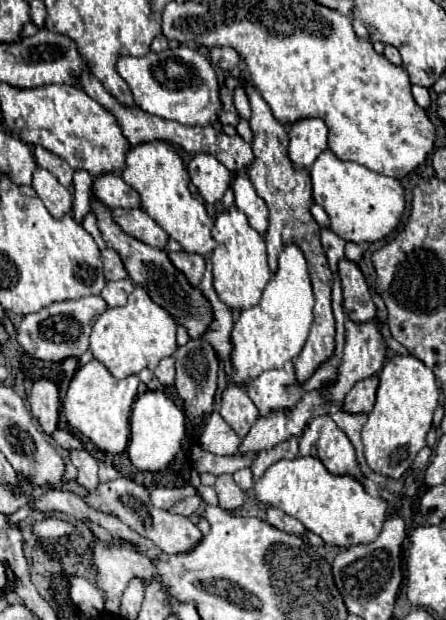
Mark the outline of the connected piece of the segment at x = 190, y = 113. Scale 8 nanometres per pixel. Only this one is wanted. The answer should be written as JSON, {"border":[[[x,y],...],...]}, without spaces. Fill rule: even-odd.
{"border":[[[179,46],[175,50],[165,50],[161,54],[147,52],[145,56],[119,56],[117,72],[131,88],[135,106],[141,110],[155,114],[165,120],[177,120],[185,126],[209,126],[217,120],[217,110],[221,110],[219,102],[219,82],[213,64],[197,50]],[[155,66],[163,66],[167,80],[161,84],[155,78]]]}

